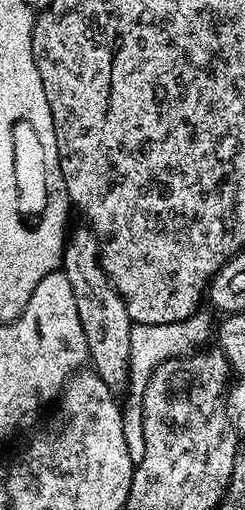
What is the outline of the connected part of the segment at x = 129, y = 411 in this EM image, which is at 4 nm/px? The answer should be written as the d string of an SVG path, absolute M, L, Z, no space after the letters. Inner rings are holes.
M197 311L185 321L178 323L154 323L153 325L133 324L130 331L130 367L128 368L128 402L123 402L120 422L122 435L126 441L126 451L133 463L146 455L146 435L142 431L142 394L146 391L146 383L150 375L162 363L178 361L181 357L191 357L201 347L207 346L214 333L214 320L211 312Z

